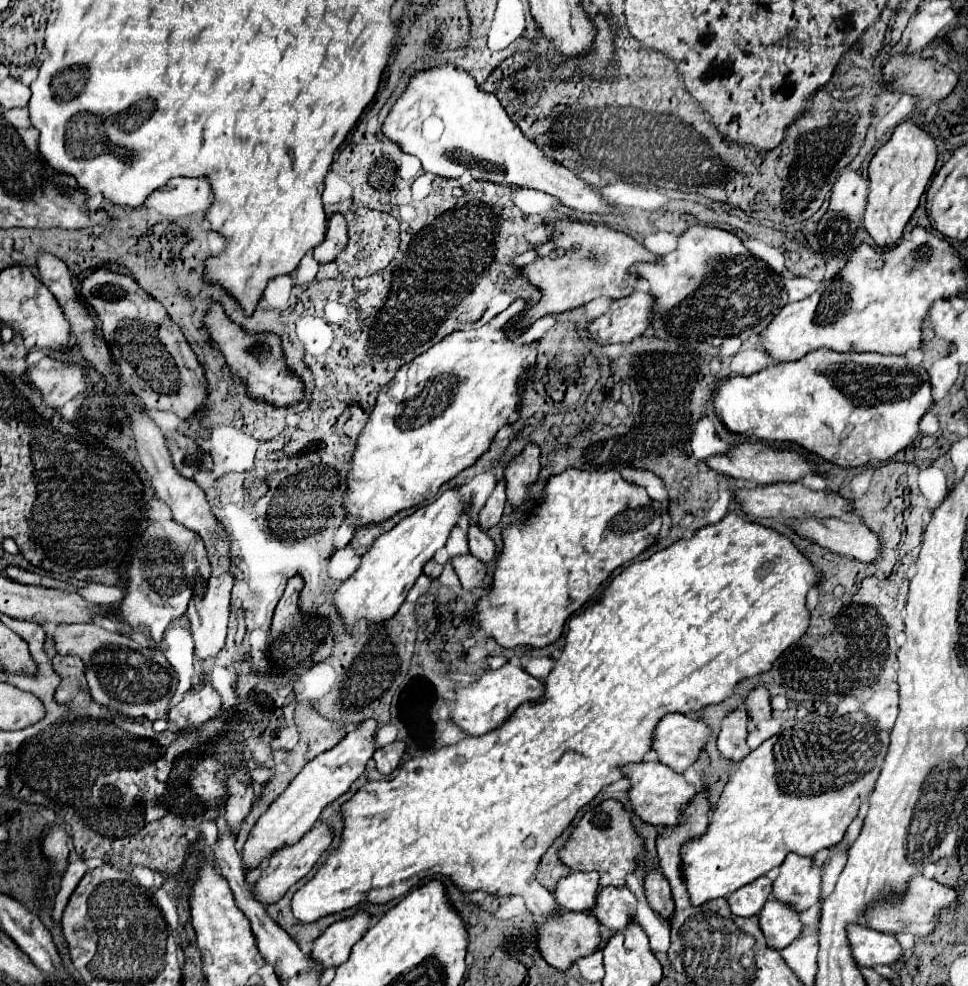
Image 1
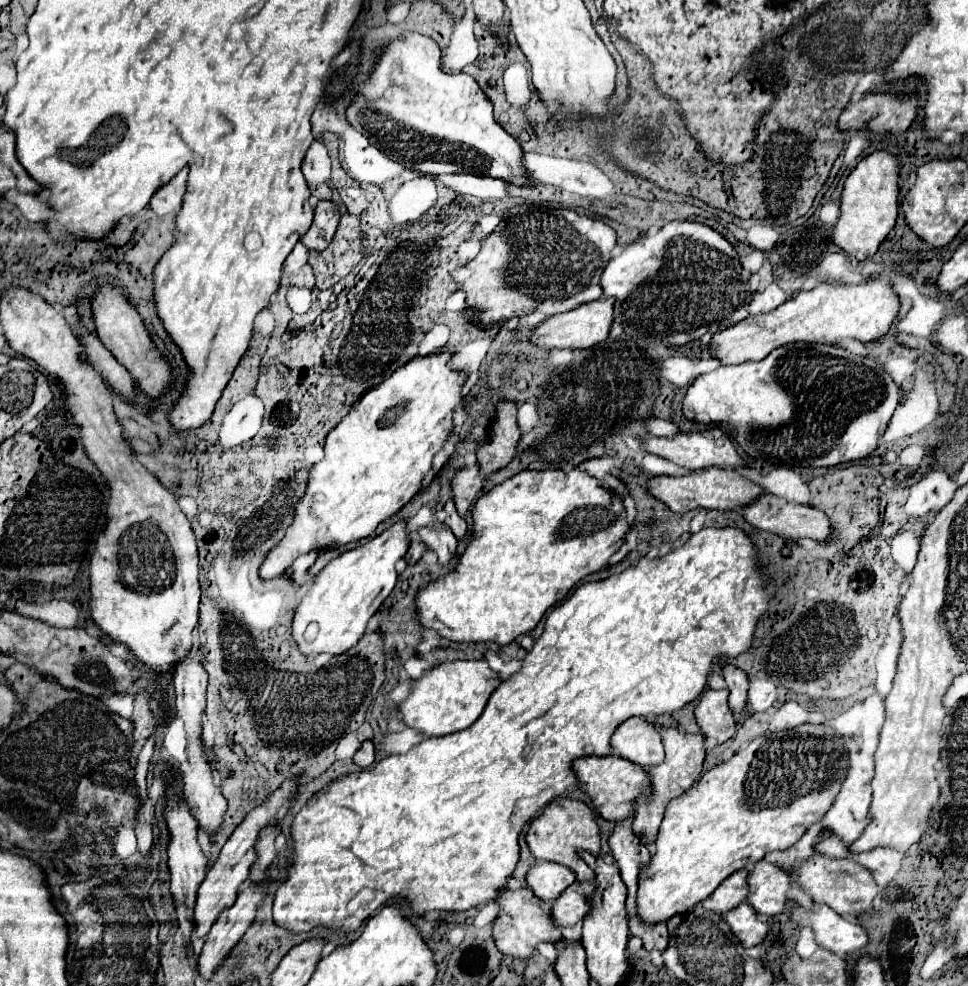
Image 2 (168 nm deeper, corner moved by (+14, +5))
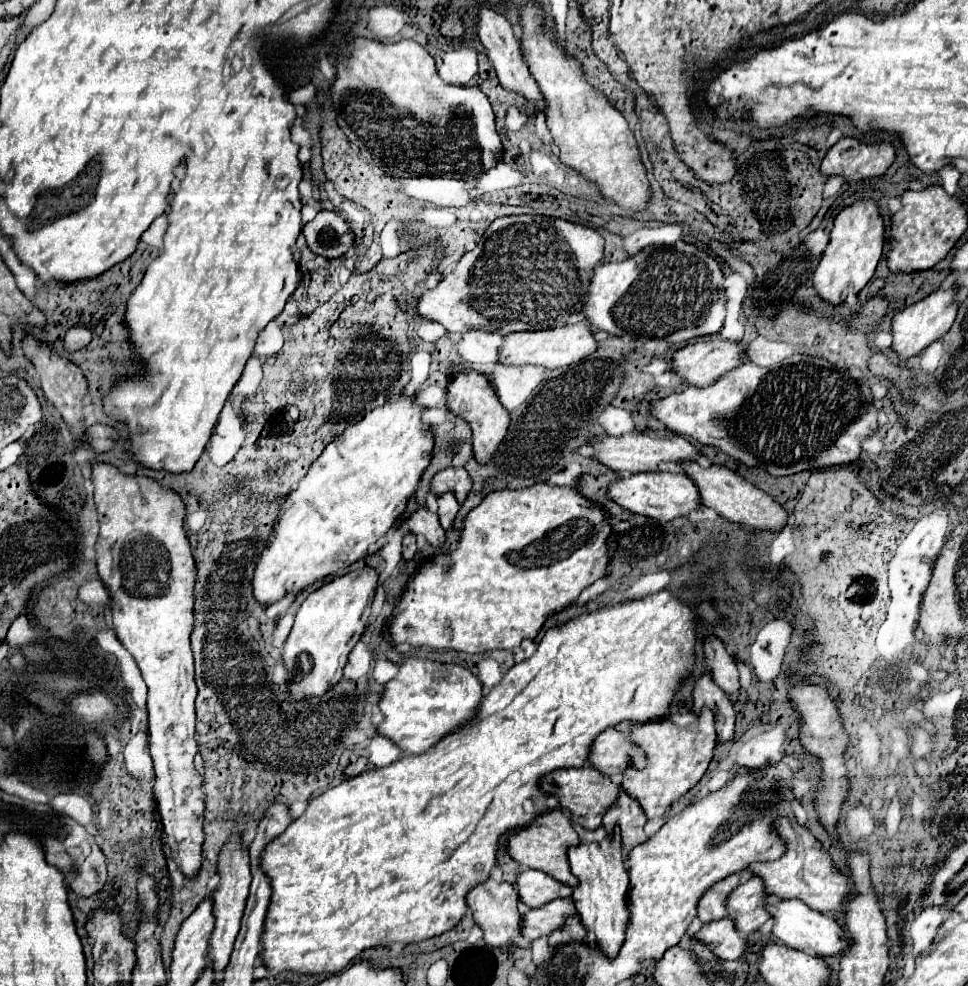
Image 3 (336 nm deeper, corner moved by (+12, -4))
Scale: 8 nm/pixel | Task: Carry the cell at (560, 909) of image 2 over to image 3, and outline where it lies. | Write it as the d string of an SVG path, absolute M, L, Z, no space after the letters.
M570 897L550 901L538 909L528 909L522 915L522 937L538 939L560 929L568 917L576 915L576 905Z

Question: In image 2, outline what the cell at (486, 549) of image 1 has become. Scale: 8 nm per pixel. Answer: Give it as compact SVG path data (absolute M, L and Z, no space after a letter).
M448 500L444 504L444 524L454 532L456 538L462 538L466 534L466 520L458 516L456 506L454 506L452 500Z

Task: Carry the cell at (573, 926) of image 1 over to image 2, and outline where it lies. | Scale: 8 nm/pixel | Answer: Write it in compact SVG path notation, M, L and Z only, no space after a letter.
M518 888L518 890L502 890L496 898L500 904L500 912L496 916L492 936L502 954L508 956L518 956L518 958L530 958L536 944L540 942L560 942L562 934L556 924L552 924L550 916L550 904L544 900L538 900L530 888Z

